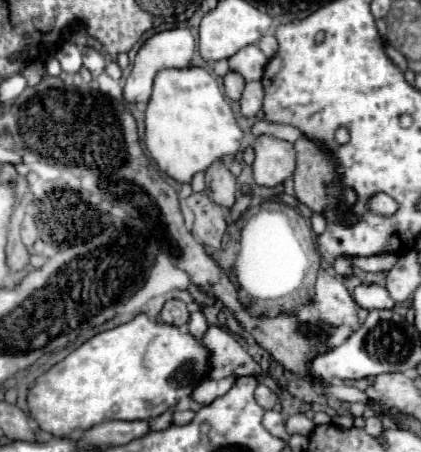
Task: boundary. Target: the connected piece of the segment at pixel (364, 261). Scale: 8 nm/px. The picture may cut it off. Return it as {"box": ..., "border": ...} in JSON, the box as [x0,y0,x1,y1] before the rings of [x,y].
{"box":[351,252,399,272],"border":[[[381,252],[381,254],[373,254],[373,256],[353,256],[351,264],[365,272],[387,272],[397,260],[399,260],[399,254]]]}

